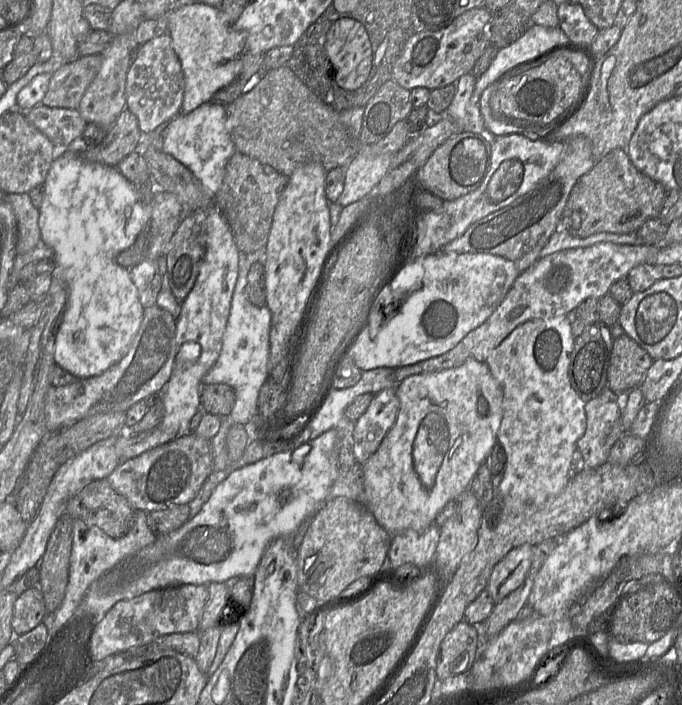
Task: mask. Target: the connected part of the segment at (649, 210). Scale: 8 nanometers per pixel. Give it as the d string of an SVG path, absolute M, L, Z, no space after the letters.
M616 148L596 161L593 168L576 182L563 210L560 229L565 229L575 238L587 238L603 232L613 234L634 233L647 220L660 216L664 207L664 196L664 187L640 172L631 162L626 149Z

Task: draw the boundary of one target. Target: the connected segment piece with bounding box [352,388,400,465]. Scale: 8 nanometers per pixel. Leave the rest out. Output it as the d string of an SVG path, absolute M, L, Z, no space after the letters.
M394 388L384 389L374 397L366 411L355 421L353 454L364 465L379 448L396 421L400 402Z

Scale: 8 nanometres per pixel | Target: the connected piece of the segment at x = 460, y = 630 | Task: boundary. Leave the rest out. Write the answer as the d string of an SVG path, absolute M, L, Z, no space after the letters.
M465 620L444 637L437 660L437 679L445 680L470 670L479 655L479 626Z

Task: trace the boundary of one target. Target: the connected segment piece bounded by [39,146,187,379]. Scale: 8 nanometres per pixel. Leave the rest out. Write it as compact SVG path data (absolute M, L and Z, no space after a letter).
M76 146L58 149L43 187L44 198L39 208L41 238L53 250L58 274L68 290L65 314L55 339L54 363L78 379L98 376L127 354L145 310L131 274L117 264L116 256L131 247L141 232L148 232L146 260L157 261L164 256L164 247L187 214L174 193L159 188L151 203L143 203L133 183L116 167L83 159Z

